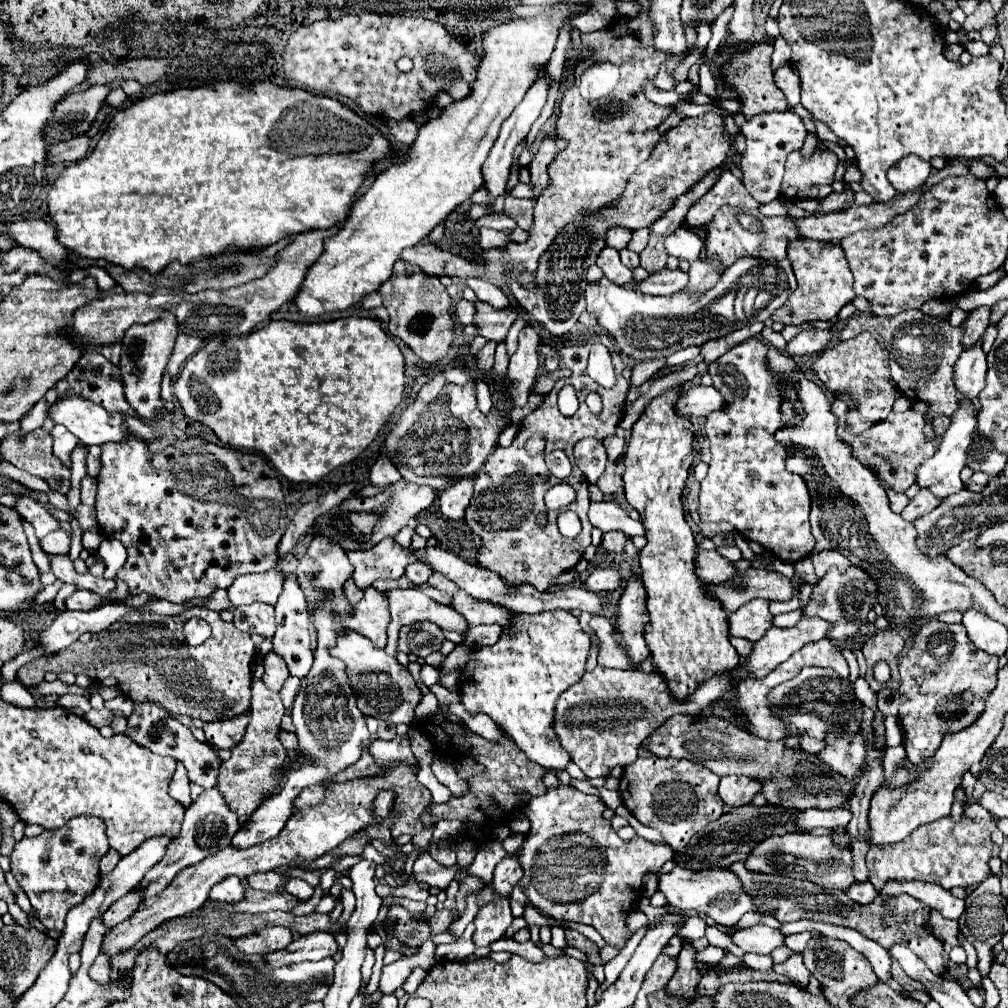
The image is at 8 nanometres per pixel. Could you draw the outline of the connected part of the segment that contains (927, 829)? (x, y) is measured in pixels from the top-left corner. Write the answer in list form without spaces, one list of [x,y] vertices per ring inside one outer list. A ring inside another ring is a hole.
[[[965,816],[961,824],[953,824],[949,818],[941,818],[919,826],[903,842],[871,845],[867,852],[869,882],[877,892],[881,892],[889,880],[931,882],[943,886],[945,890],[951,890],[955,886],[975,888],[989,876],[987,860],[999,854],[999,846],[991,842],[991,834],[995,828],[997,824],[993,820],[971,820]]]

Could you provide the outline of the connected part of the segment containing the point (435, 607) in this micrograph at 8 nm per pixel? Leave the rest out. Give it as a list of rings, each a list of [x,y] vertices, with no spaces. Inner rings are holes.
[[[393,588],[393,590],[387,590],[385,596],[389,600],[391,624],[387,634],[389,644],[384,650],[390,656],[396,656],[397,634],[399,634],[399,628],[405,624],[431,620],[447,630],[455,630],[459,634],[467,632],[465,620],[461,620],[461,616],[457,616],[453,608],[437,604],[421,588]]]

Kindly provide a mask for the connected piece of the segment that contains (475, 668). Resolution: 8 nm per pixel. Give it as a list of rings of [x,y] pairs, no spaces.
[[[549,610],[539,614],[511,614],[511,624],[501,632],[499,640],[493,646],[471,650],[469,662],[463,666],[461,704],[469,714],[487,714],[525,752],[531,762],[537,762],[545,768],[563,770],[571,758],[559,744],[553,730],[555,702],[571,684],[579,682],[579,678],[583,676],[589,650],[589,636],[581,630],[579,620],[571,612]]]

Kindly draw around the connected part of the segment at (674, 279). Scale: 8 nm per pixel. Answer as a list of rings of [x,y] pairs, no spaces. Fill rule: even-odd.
[[[665,266],[661,272],[653,272],[641,282],[629,282],[629,286],[635,288],[637,292],[643,292],[643,294],[669,296],[669,294],[675,294],[675,292],[683,290],[687,282],[689,282],[687,272],[681,272],[679,268],[671,270],[671,268]]]

